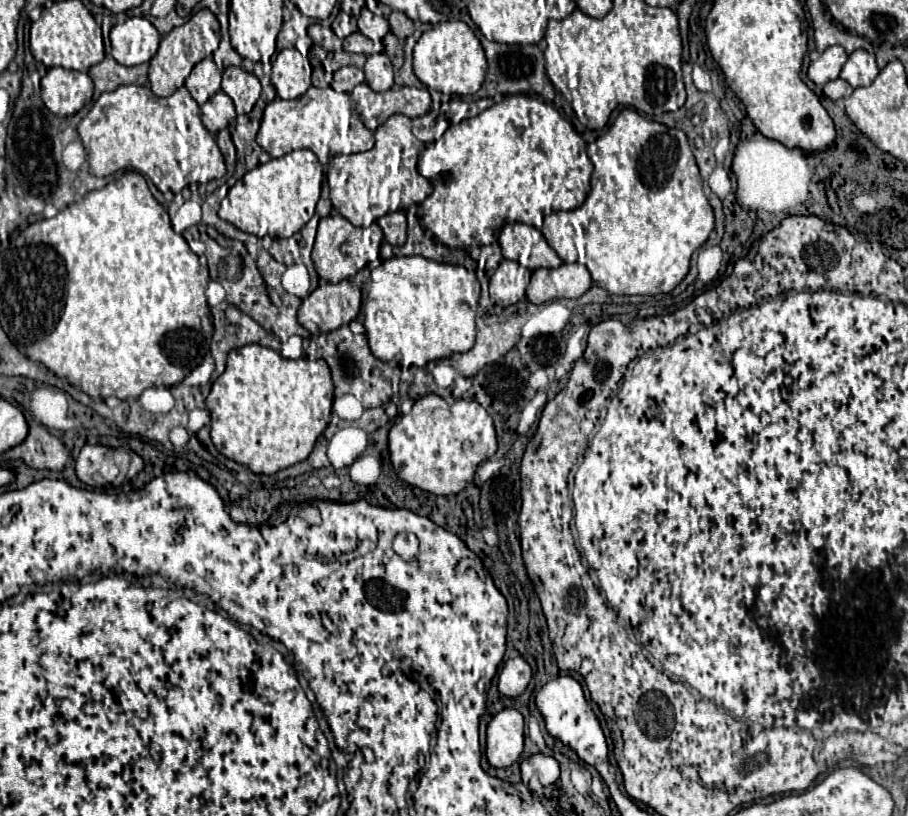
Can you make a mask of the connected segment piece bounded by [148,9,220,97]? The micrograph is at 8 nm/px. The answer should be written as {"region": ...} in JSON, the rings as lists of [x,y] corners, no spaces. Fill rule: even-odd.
{"region":[[[208,9],[200,10],[185,25],[173,29],[169,35],[165,35],[161,39],[159,51],[150,60],[148,81],[151,91],[157,97],[169,97],[171,93],[175,93],[179,87],[183,87],[183,83],[189,77],[191,69],[203,57],[211,56],[218,49],[219,41],[219,21],[217,21],[216,16]],[[203,21],[215,21],[215,23],[203,23]],[[203,43],[205,43],[205,47],[203,47]]]}

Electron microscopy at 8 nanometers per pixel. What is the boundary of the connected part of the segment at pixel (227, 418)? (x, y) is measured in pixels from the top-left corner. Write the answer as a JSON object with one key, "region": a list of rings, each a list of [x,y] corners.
{"region":[[[245,345],[229,351],[225,373],[213,383],[205,403],[211,413],[211,439],[215,447],[229,459],[249,467],[253,473],[273,475],[299,461],[313,451],[317,437],[325,431],[331,417],[334,384],[329,365],[323,359],[309,361],[305,357],[293,361],[263,345]]]}

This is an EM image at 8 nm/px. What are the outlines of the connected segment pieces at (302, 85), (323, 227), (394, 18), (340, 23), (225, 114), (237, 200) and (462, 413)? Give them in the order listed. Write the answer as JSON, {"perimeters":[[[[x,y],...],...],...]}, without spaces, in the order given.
{"perimeters":[[[[283,49],[273,63],[271,81],[281,99],[297,99],[311,87],[311,65],[297,49]]],[[[327,215],[319,221],[319,229],[315,237],[315,247],[313,247],[315,269],[319,277],[323,277],[325,281],[339,283],[347,277],[353,277],[368,263],[379,259],[383,240],[383,232],[377,223],[359,231],[355,225],[351,225],[341,215]]],[[[393,11],[391,15],[389,15],[389,25],[391,25],[391,31],[399,37],[399,39],[405,39],[405,37],[409,37],[409,35],[413,35],[415,30],[414,22],[405,15],[405,13],[401,13],[401,11]]],[[[341,11],[332,23],[332,30],[340,39],[344,39],[352,33],[351,20],[350,15]]],[[[223,91],[209,97],[209,101],[201,107],[201,121],[211,135],[217,135],[221,129],[225,129],[231,119],[235,119],[235,107],[231,97]]],[[[309,149],[291,151],[279,159],[245,173],[227,193],[227,205],[221,205],[219,217],[237,229],[257,237],[291,237],[315,213],[321,195],[323,169],[319,159]]],[[[425,395],[389,431],[389,453],[397,477],[435,495],[463,491],[473,481],[477,465],[495,455],[495,451],[493,419],[477,401],[459,399],[449,405],[439,395]]]]}

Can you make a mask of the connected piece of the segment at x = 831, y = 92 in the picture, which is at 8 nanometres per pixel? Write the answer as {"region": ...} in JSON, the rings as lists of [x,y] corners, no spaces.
{"region":[[[835,79],[835,81],[829,81],[829,83],[823,87],[823,93],[825,93],[829,99],[837,101],[837,99],[843,99],[843,97],[851,95],[851,93],[853,93],[853,87],[851,87],[845,79]]]}

